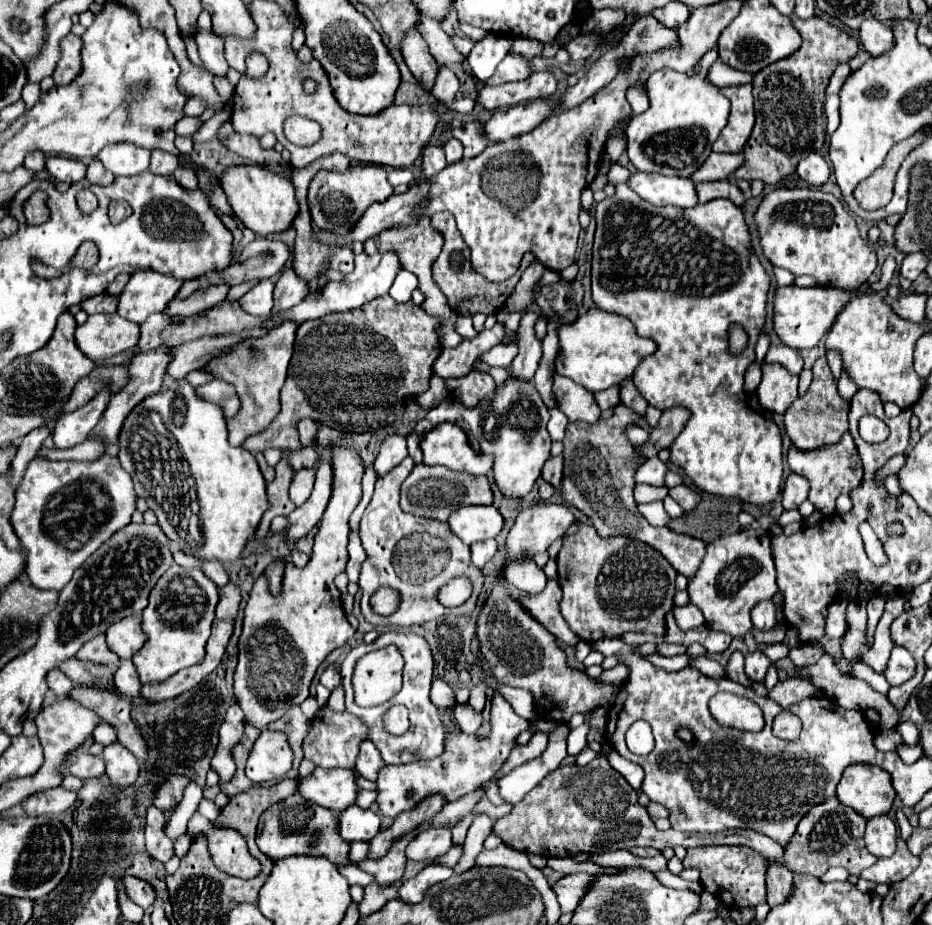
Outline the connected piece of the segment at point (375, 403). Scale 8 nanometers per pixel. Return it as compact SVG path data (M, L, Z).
M383 295L383 297L377 297L373 301L367 301L361 309L353 309L349 313L329 313L317 321L305 321L299 325L297 329L297 335L295 335L295 349L293 349L293 357L291 357L291 363L289 363L289 371L287 371L287 381L281 389L281 411L279 415L275 417L273 425L269 425L267 429L263 429L261 433L255 433L249 441L245 441L245 445L241 445L243 449L255 453L255 451L265 451L265 449L285 449L289 447L291 451L295 451L295 435L297 435L297 423L301 419L319 419L321 423L325 425L331 425L333 429L339 429L339 431L351 431L351 433L357 433L357 431L373 431L373 429L381 429L381 427L387 427L391 423L395 423L401 415L403 415L403 409L405 409L405 403L421 393L425 393L429 389L429 381L431 381L431 375L433 375L433 363L441 351L441 345L439 345L439 339L435 335L435 319L429 317L419 305L407 301L407 303L397 303L391 295Z

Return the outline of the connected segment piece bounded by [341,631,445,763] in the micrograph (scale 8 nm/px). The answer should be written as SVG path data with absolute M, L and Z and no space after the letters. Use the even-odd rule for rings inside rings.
M385 631L373 643L357 645L355 649L349 651L349 655L345 657L345 661L341 663L341 679L343 679L343 689L345 689L345 707L347 707L347 711L353 713L355 717L359 717L367 725L369 739L381 751L381 757L383 757L385 763L411 763L411 761L421 761L421 759L433 759L433 757L439 757L443 753L443 747L445 747L445 727L441 723L441 717L439 717L435 705L429 699L429 689L431 689L431 681L433 681L433 657L431 657L431 649L429 649L427 641L421 635L417 635L417 633L401 633L401 631ZM387 645L397 645L399 651L401 651L401 655L403 655L403 659L405 659L403 689L399 691L399 695L395 695L395 699L389 699L381 707L363 709L363 707L359 707L353 701L353 687L351 687L353 665L355 665L355 661L361 655L381 649L381 647L387 647ZM393 705L405 705L409 709L411 727L401 737L393 737L391 733L385 733L383 715Z

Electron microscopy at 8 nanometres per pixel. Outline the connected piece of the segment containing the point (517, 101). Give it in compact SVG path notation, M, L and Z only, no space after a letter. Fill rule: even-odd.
M541 71L541 73L533 73L525 81L485 87L477 97L477 105L489 111L509 109L513 105L521 105L533 99L547 99L555 95L555 91L557 91L557 79L551 73Z

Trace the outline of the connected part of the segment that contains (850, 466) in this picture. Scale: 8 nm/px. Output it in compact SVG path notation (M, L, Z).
M845 433L845 437L841 437L839 445L823 445L817 449L797 449L795 445L791 445L789 453L787 453L787 463L791 467L793 473L803 475L809 485L809 501L823 513L823 515L831 515L835 513L835 501L839 495L849 495L861 481L863 481L863 465L861 465L861 457L857 453L857 447L851 439L849 433Z

